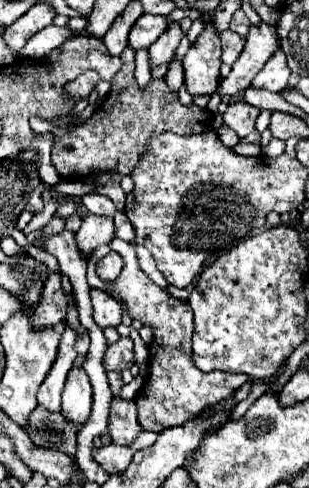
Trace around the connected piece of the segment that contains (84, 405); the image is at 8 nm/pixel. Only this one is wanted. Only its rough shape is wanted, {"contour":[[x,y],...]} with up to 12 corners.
{"contour":[[83,367],[67,375],[61,413],[83,425],[93,391]]}

